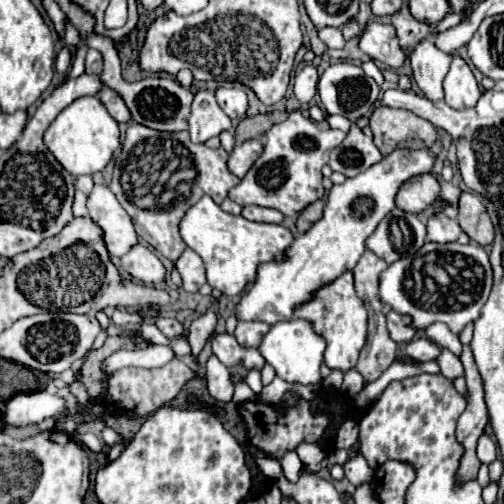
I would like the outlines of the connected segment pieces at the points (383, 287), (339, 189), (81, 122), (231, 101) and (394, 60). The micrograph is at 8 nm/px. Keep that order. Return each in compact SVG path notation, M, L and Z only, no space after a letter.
M426 243L414 259L400 259L380 275L380 299L398 313L414 317L416 329L434 321L446 323L452 333L460 333L470 321L476 321L492 287L492 269L488 253L480 245L460 243Z
M396 149L384 157L380 165L372 165L372 169L360 173L360 177L352 177L342 185L334 185L328 193L324 217L316 221L304 235L294 239L294 243L286 249L284 259L272 259L260 265L252 289L240 299L236 307L238 319L264 321L268 325L292 319L294 307L308 301L312 291L336 279L340 273L352 271L356 267L358 259L366 251L366 239L374 233L376 225L396 207L394 197L398 187L414 175L428 173L432 165L434 157L426 149Z
M80 97L70 103L46 129L44 145L70 175L92 175L102 171L112 159L112 153L120 145L120 131L118 123L110 117L104 105L96 101L96 97Z
M220 87L216 91L216 101L218 101L218 105L224 109L224 113L230 119L242 119L242 117L246 117L248 99L246 99L244 91L240 91L236 87Z
M370 21L362 27L358 39L358 47L372 59L378 59L390 67L400 67L404 63L404 51L398 45L392 25Z

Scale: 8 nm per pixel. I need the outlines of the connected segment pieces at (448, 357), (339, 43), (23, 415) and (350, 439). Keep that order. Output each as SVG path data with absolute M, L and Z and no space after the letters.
M442 349L442 355L438 357L438 365L440 365L442 373L446 373L446 377L452 381L458 377L464 377L464 369L462 369L460 359L454 353L450 353L448 349Z
M324 27L324 29L318 29L318 37L332 49L340 49L344 47L344 35L338 27Z
M38 389L32 393L16 393L4 403L6 406L4 421L8 425L40 423L42 419L56 417L64 405L60 397L50 395L44 389Z
M346 420L340 427L336 437L337 449L350 449L358 440L358 423L354 420Z

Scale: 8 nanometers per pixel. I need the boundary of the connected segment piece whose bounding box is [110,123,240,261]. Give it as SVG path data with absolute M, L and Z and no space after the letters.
M130 123L122 153L116 159L110 189L120 205L132 217L136 233L156 247L164 257L176 261L186 249L178 233L178 223L184 211L194 205L202 195L210 195L214 203L222 203L228 191L240 179L228 173L228 153L224 149L208 149L190 141L188 131L160 133L138 123Z

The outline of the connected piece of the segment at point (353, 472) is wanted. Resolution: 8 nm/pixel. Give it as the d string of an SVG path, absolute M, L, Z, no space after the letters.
M356 457L344 463L344 473L348 477L348 481L370 481L374 469L364 461L364 457Z

